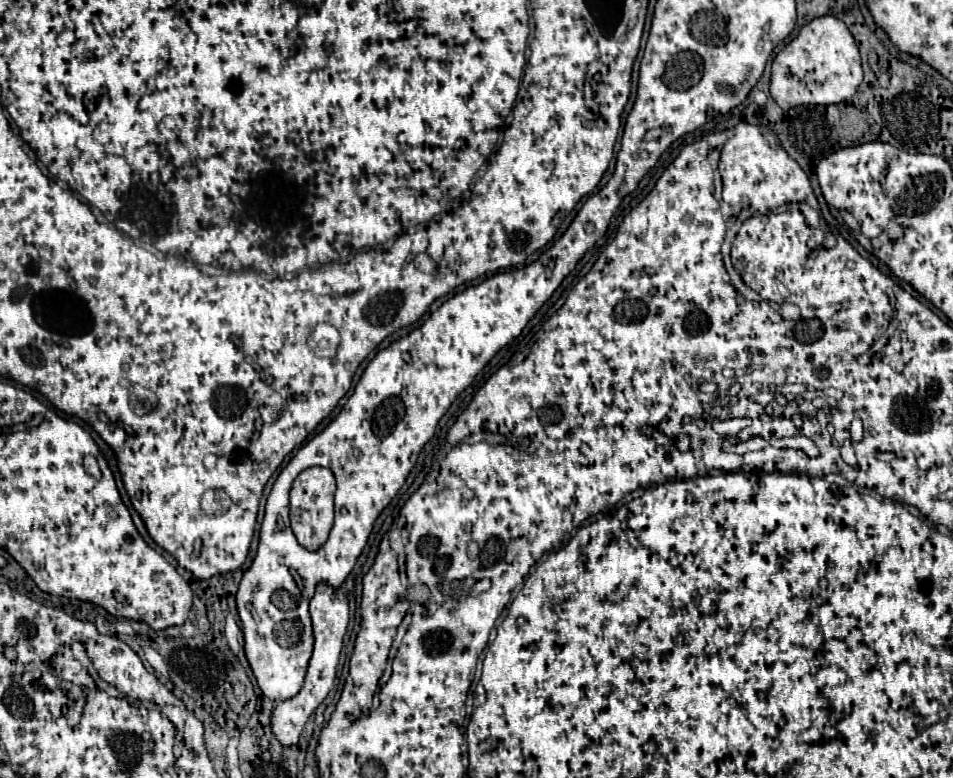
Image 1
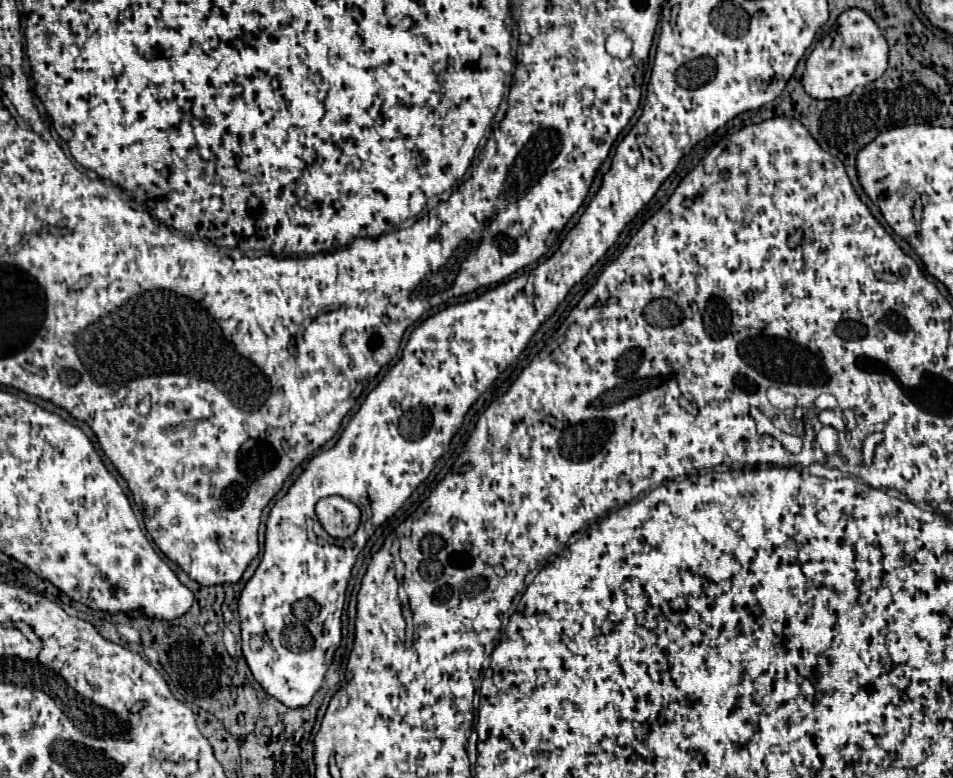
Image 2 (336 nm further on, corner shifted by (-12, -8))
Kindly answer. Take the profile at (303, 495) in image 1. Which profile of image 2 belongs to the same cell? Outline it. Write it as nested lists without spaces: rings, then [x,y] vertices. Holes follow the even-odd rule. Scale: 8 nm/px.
[[[328,496],[316,504],[316,514],[324,530],[334,538],[348,538],[360,524],[360,510],[342,496]]]

